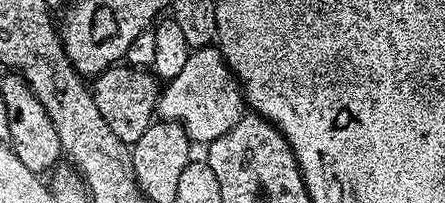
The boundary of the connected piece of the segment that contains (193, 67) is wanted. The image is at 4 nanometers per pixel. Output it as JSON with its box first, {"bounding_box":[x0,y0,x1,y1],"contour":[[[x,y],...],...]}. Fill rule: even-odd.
{"bounding_box":[158,45,246,144],"contour":[[[215,45],[192,50],[178,76],[167,79],[160,91],[158,114],[161,119],[178,122],[193,143],[207,144],[218,140],[246,113],[242,87],[224,62],[224,55]]]}

